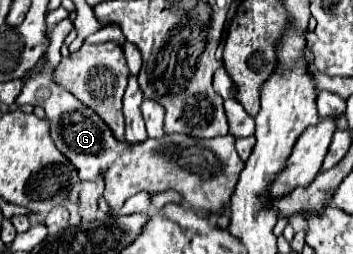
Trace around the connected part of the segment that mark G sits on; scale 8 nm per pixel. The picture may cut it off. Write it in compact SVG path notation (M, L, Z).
M66 18L50 30L50 46L46 52L46 64L42 70L34 72L16 98L16 104L32 104L42 106L46 110L46 118L50 122L50 136L56 148L74 164L80 180L94 180L100 172L106 176L106 200L118 210L124 202L138 194L160 194L166 190L176 190L182 194L184 202L190 204L198 214L210 216L228 208L232 190L238 182L244 162L236 154L234 136L218 136L210 140L190 138L186 134L166 134L164 138L148 138L138 146L130 146L126 142L118 142L110 128L100 120L100 116L78 102L68 90L58 86L52 78L60 58L60 46L64 38L72 30L72 22Z

